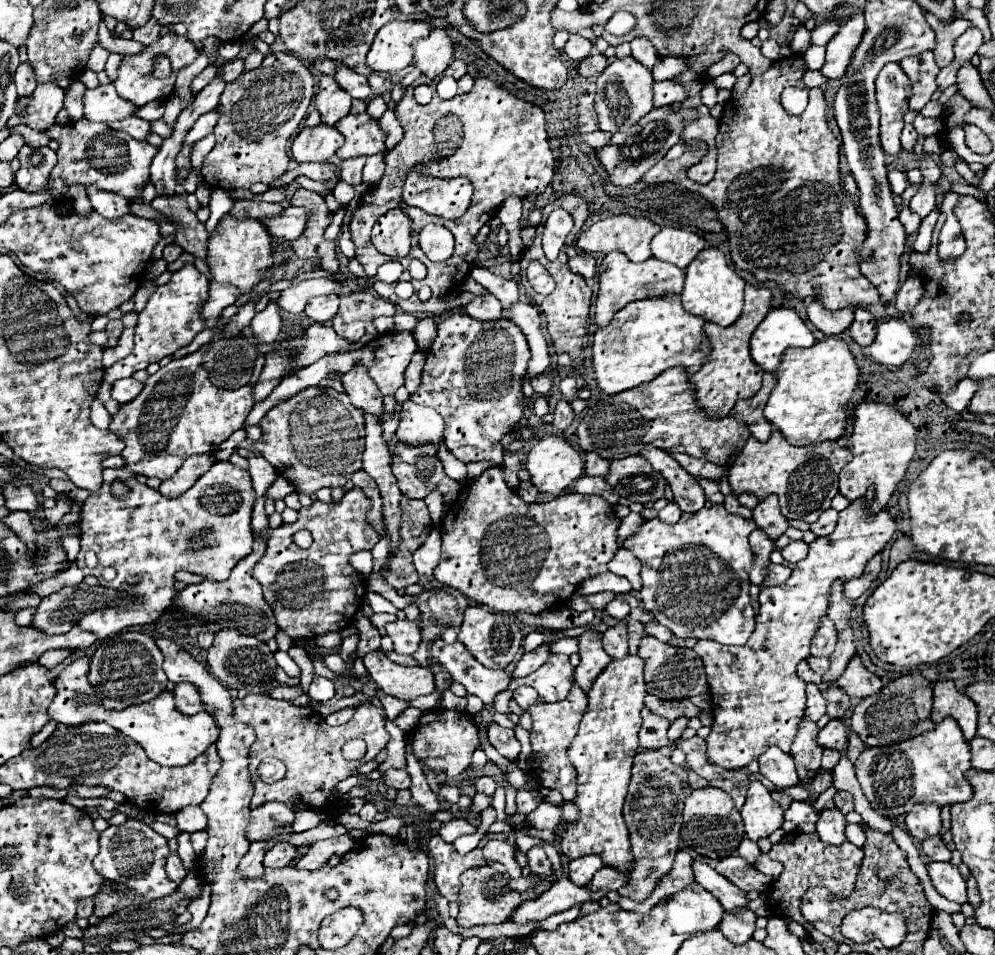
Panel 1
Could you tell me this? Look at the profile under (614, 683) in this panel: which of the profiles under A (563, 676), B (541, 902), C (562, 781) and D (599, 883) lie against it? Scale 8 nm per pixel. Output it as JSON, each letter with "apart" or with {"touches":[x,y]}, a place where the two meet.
{"A":"apart","B":{"touches":[560,852]},"C":{"touches":[569,746]},"D":{"touches":[617,868]}}

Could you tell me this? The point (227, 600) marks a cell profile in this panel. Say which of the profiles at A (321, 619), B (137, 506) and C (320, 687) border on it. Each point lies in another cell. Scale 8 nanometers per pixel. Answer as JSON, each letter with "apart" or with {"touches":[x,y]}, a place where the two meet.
{"A":{"touches":[262,589]},"B":{"touches":[235,565]},"C":"apart"}

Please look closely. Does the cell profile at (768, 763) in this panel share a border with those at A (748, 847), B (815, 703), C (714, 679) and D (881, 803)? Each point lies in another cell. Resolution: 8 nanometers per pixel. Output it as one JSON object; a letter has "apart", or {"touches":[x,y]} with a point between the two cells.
{"A":"apart","B":"apart","C":{"touches":[773,746]},"D":"apart"}

